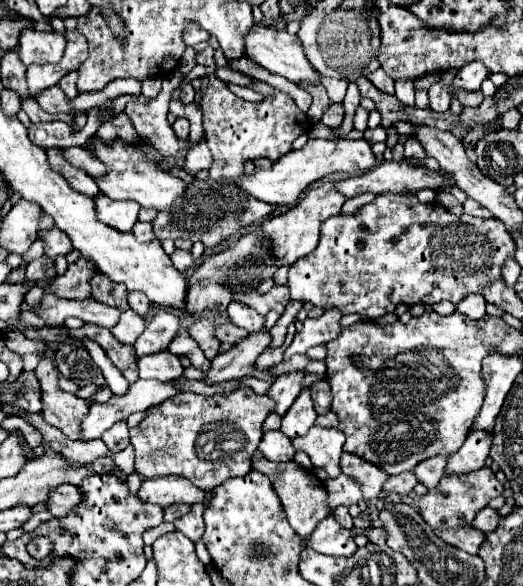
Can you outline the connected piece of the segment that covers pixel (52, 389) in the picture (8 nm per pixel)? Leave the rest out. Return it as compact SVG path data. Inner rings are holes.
M48 351L46 359L36 367L38 381L42 385L42 417L48 425L58 427L68 439L80 439L80 425L86 417L88 403L72 393L66 393L58 385L58 375L54 369L54 353Z

